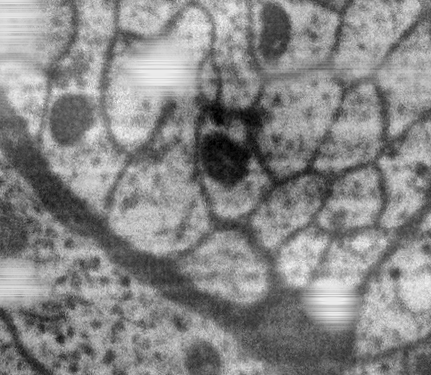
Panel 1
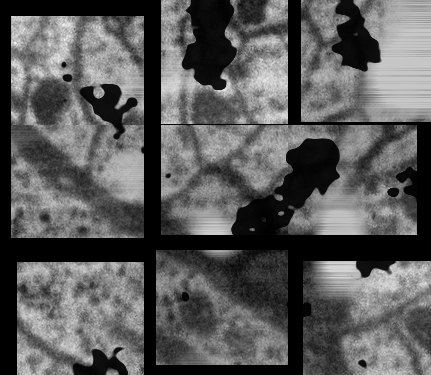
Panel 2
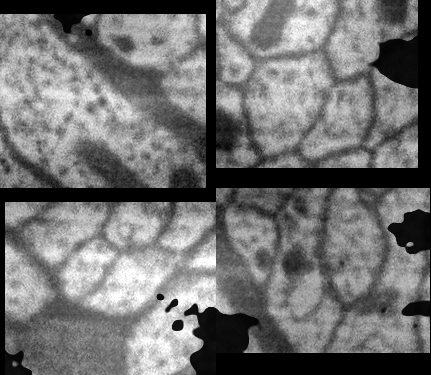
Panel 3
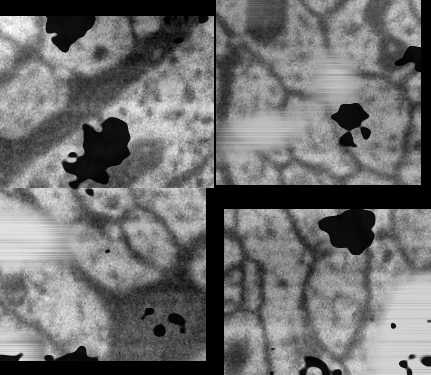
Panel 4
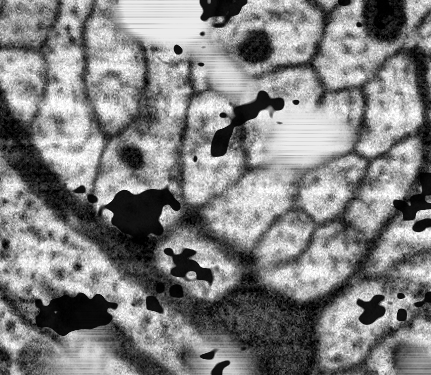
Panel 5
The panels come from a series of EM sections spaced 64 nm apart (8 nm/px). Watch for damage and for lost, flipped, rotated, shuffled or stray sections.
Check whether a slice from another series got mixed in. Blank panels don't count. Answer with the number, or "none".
none

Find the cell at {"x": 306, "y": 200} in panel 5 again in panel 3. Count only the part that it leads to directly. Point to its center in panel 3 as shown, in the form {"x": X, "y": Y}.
{"x": 138, "y": 218}

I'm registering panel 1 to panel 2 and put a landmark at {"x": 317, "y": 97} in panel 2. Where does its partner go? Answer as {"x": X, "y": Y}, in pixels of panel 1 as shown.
{"x": 332, "y": 149}

